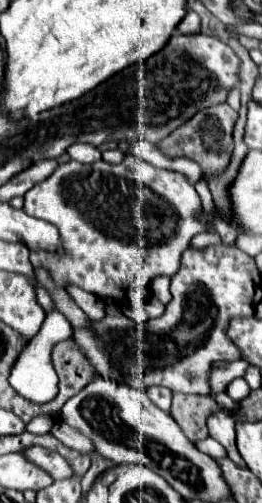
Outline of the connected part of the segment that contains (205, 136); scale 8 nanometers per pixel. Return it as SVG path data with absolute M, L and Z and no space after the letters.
M217 103L215 107L207 107L197 111L187 123L183 123L177 131L167 135L167 139L159 141L159 147L167 151L167 155L187 155L195 159L203 167L203 175L219 173L229 163L231 151L233 151L233 125L237 119L237 111L229 107L229 103Z

